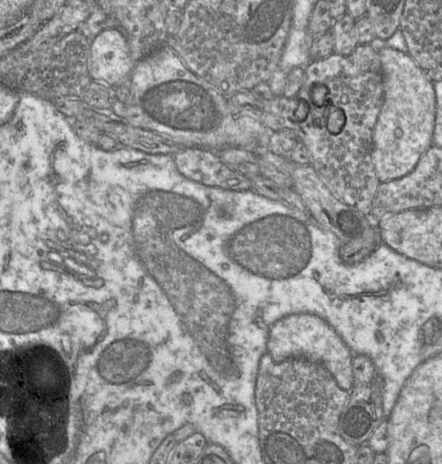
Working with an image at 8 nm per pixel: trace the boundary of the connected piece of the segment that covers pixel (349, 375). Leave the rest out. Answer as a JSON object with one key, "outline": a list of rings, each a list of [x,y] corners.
{"outline":[[[292,314],[276,321],[268,333],[267,352],[276,362],[289,358],[306,358],[318,362],[331,373],[342,389],[351,391],[354,387],[354,354],[334,326],[318,314]]]}

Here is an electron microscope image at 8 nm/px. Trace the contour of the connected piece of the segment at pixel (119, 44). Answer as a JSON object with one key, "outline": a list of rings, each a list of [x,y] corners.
{"outline":[[[117,28],[104,29],[93,40],[89,57],[93,81],[115,87],[131,76],[135,64],[128,42]]]}

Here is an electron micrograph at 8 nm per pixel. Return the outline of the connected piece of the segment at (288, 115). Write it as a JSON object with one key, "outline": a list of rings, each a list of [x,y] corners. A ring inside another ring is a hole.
{"outline":[[[369,43],[361,44],[350,55],[332,53],[311,61],[304,70],[303,85],[294,97],[274,96],[265,100],[256,97],[251,90],[243,90],[227,97],[229,108],[233,115],[251,116],[273,132],[293,130],[309,151],[310,165],[333,195],[369,215],[380,185],[372,161],[373,130],[384,102],[384,74],[378,51]],[[317,84],[326,86],[328,90],[321,106],[315,105],[311,99],[311,90]],[[335,108],[342,110],[345,123],[340,132],[331,133],[327,130],[327,118]]]}

